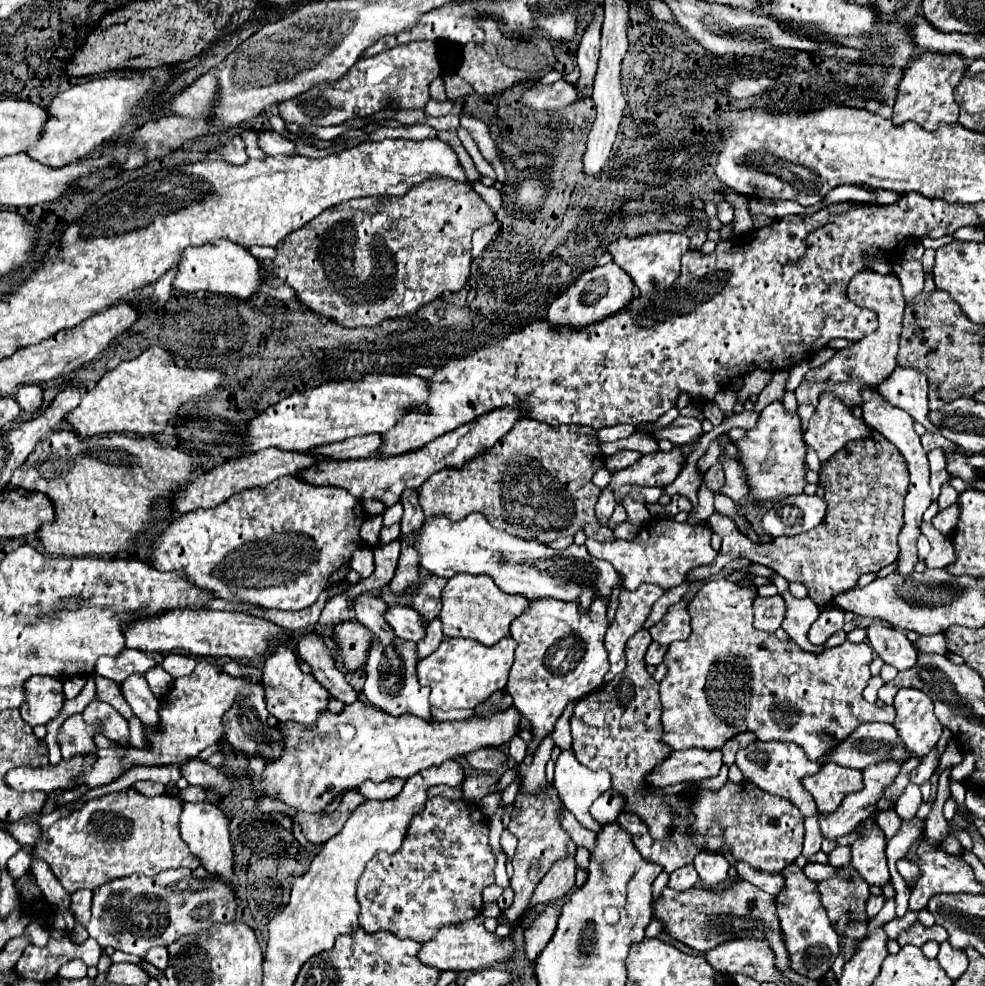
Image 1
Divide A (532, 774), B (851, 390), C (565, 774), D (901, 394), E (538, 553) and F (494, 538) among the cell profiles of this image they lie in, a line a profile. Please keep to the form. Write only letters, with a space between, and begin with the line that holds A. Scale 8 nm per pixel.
A
B
C
D
E F

